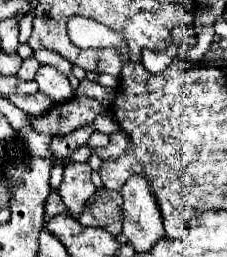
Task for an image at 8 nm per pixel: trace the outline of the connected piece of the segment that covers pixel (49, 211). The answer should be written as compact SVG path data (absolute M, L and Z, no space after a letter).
M52 192L52 194L48 196L48 202L46 202L46 218L44 218L44 220L50 220L50 218L56 216L56 214L68 214L68 210L66 210L66 206L62 204L58 192Z

